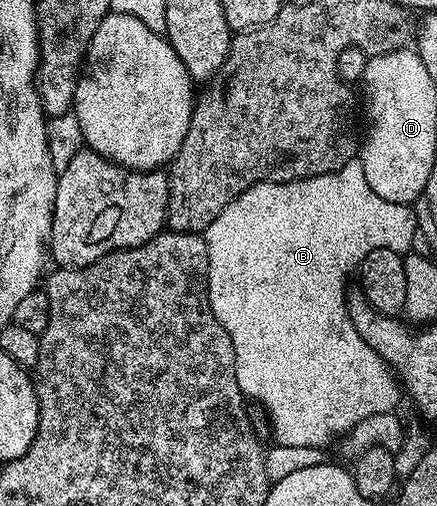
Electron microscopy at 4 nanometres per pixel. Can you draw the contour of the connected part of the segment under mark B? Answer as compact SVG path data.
M354 157L347 165L343 165L338 171L332 171L326 175L316 175L310 179L296 179L290 183L257 183L251 189L247 189L203 233L207 253L209 254L209 300L211 309L227 329L227 337L231 337L231 345L235 345L235 377L239 381L239 389L246 400L258 399L263 410L269 414L269 423L273 426L273 439L281 447L321 447L329 443L333 438L344 437L346 433L359 421L367 417L375 417L375 413L396 412L397 402L403 399L403 391L399 386L399 380L393 370L385 364L385 359L355 333L355 325L351 325L351 317L347 313L345 293L350 282L349 274L356 272L361 262L375 249L391 249L402 253L418 238L416 218L412 210L404 203L392 203L383 201L371 185L367 185L367 176L363 173L363 165L360 158Z

